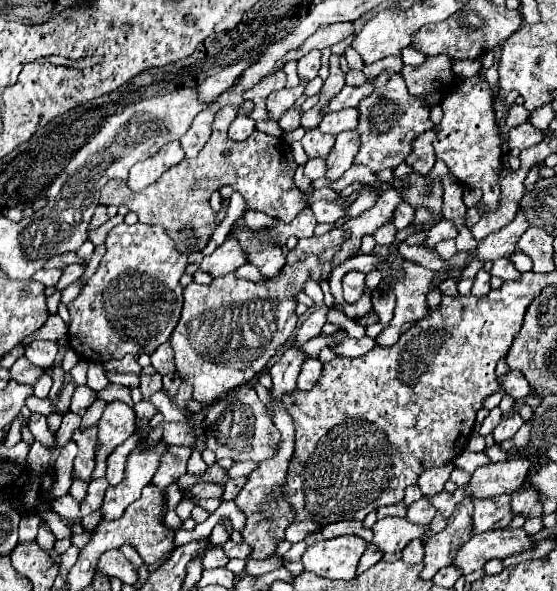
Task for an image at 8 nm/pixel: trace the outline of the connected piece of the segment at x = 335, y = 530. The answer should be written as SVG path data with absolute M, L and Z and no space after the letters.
M338 521L338 523L330 523L322 531L308 535L304 541L308 545L314 545L314 543L318 543L322 539L332 539L332 537L342 537L342 535L358 535L366 543L372 541L372 529L366 529L362 525L362 521Z

